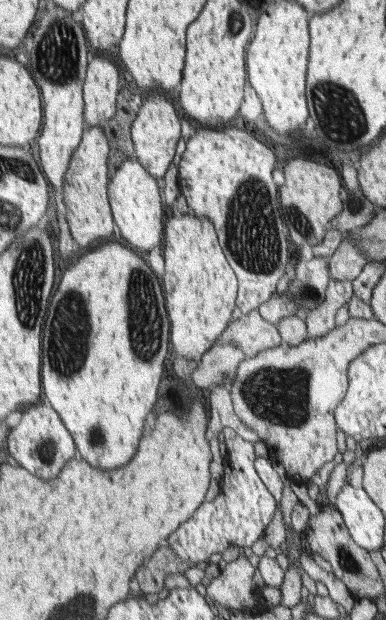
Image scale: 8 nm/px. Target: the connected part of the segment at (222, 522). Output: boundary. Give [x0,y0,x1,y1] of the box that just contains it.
[166,428,275,566]

